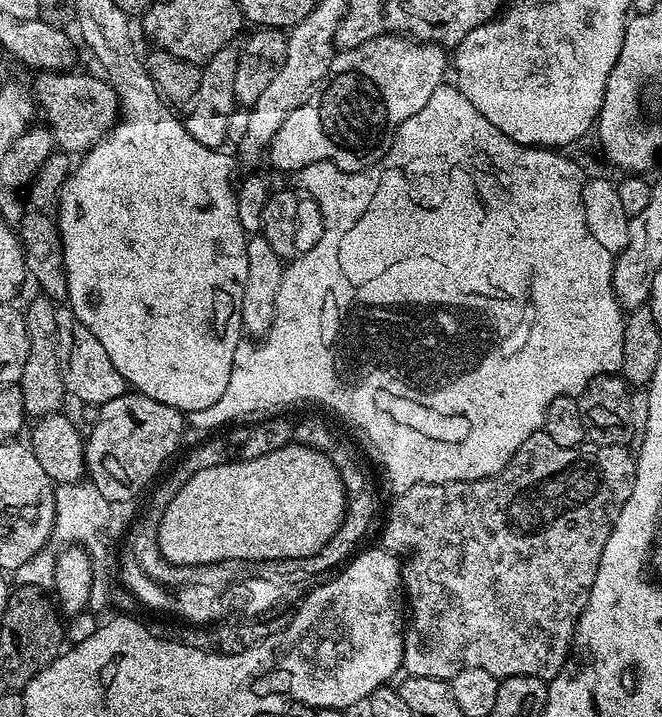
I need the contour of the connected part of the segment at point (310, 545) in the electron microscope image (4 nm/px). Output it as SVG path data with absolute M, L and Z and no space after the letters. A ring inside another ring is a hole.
M293 442L262 454L262 458L232 460L222 466L210 466L210 470L198 470L166 506L158 526L158 546L168 562L190 567L228 559L297 560L315 554L330 542L344 521L348 505L343 480L328 454L319 452L311 443Z

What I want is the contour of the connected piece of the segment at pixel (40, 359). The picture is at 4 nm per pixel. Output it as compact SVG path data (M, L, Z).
M36 294L36 297L29 302L24 312L26 330L30 338L30 354L26 354L26 367L22 370L22 378L19 382L19 390L22 394L24 411L29 417L39 418L59 413L64 407L66 391L63 382L62 345L58 319L55 314L57 305L43 294Z

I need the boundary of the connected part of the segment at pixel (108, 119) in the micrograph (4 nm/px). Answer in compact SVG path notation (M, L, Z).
M45 71L36 80L34 96L44 107L44 116L57 145L69 154L83 154L95 146L118 123L120 99L107 79Z

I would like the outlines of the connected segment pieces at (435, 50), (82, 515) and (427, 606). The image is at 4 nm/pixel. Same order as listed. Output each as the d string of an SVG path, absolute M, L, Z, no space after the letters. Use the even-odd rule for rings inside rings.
M389 34L368 40L362 46L352 48L352 66L358 66L380 86L388 114L392 122L406 122L406 118L414 118L426 102L430 102L430 94L445 83L450 72L450 56L439 44L430 44L423 40L413 40L403 34Z
M91 482L57 484L55 490L56 524L52 528L52 537L38 555L30 558L30 562L15 569L17 585L29 584L35 588L51 589L54 582L55 562L61 549L79 546L96 562L108 552L108 527L112 524L112 511L114 511L110 501Z
M541 430L526 438L526 442L522 442L522 446L497 476L487 476L485 480L448 480L444 484L421 485L422 505L412 492L401 493L395 497L397 500L393 502L392 509L388 512L388 521L384 524L382 544L397 557L408 556L408 561L405 559L402 564L402 588L406 593L407 607L410 609L410 619L404 633L402 665L407 675L418 678L429 676L448 682L462 670L477 668L486 670L486 674L494 674L497 678L537 676L540 680L551 682L564 669L570 656L572 636L576 632L576 619L586 606L588 591L594 586L602 550L606 550L606 538L610 538L614 522L618 522L618 514L622 514L622 506L626 506L634 490L636 456L628 453L624 447L623 443L599 442L585 442L576 448L558 446L558 442L550 438L550 434Z

